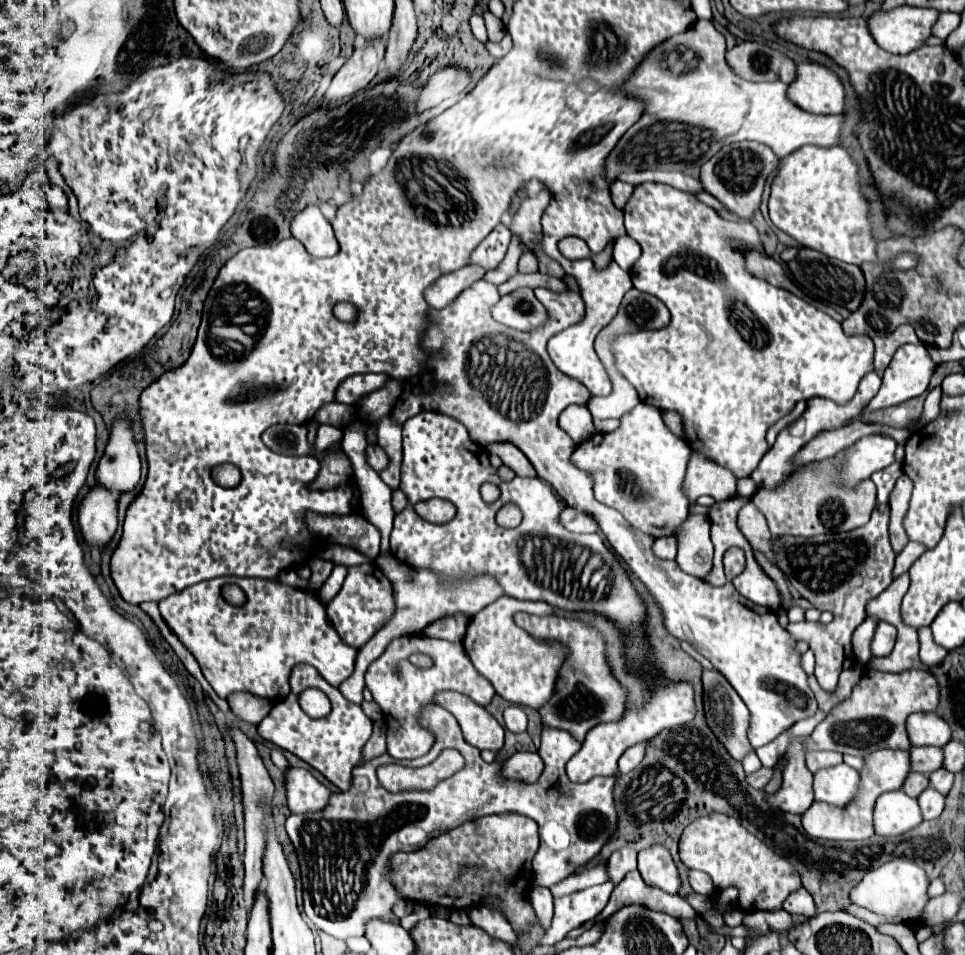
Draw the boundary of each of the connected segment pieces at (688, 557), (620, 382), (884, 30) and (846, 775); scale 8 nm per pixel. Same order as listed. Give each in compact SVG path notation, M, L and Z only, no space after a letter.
M693 514L685 520L677 542L677 564L685 574L707 580L713 568L713 542L710 536L711 522L705 514Z
M597 336L595 350L611 376L613 392L605 398L591 398L589 412L593 414L593 418L599 418L599 420L621 418L625 412L637 406L639 402L637 392L635 388L631 388L631 384L627 384L627 380L623 380L623 376L619 376L619 372L615 372L615 366L611 364L611 356L607 356L607 340L603 340L603 336Z
M901 6L871 16L871 34L875 42L891 54L909 54L927 44L939 18L935 8Z
M847 764L823 768L823 772L817 772L813 778L815 778L813 790L817 802L827 802L837 808L845 808L859 794L861 776Z

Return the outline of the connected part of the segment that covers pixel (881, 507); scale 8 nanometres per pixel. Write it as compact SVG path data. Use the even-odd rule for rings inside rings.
M893 464L891 468L879 470L871 476L871 480L877 486L877 506L873 510L871 520L861 528L855 528L851 532L839 532L839 534L819 534L819 536L813 536L813 538L803 538L803 536L771 538L771 550L775 554L775 562L785 572L787 580L817 610L827 610L827 612L833 614L833 622L827 625L820 622L802 621L789 623L786 628L797 640L807 640L809 646L813 648L815 658L817 658L815 676L819 680L819 686L829 694L837 692L839 674L855 664L855 656L853 656L853 648L851 648L851 634L863 622L863 618L867 618L867 610L865 610L867 602L877 598L893 582L893 562L895 562L897 554L893 552L893 548L889 544L889 538L887 538L887 516L889 516L889 494L891 494L899 476L901 476L901 464Z

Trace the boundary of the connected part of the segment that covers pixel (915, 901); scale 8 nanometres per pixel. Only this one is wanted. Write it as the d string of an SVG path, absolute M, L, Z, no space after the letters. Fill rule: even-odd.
M893 858L883 866L867 872L863 880L851 888L849 900L857 906L863 906L875 914L881 914L885 918L901 918L905 924L921 924L921 912L925 904L929 902L927 896L929 878L923 868L915 864L911 858Z

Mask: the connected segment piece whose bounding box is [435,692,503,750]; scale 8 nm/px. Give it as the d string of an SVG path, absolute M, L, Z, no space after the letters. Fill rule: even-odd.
M439 692L435 702L457 718L469 744L475 744L481 750L501 750L503 726L487 712L487 708L475 704L459 692Z

